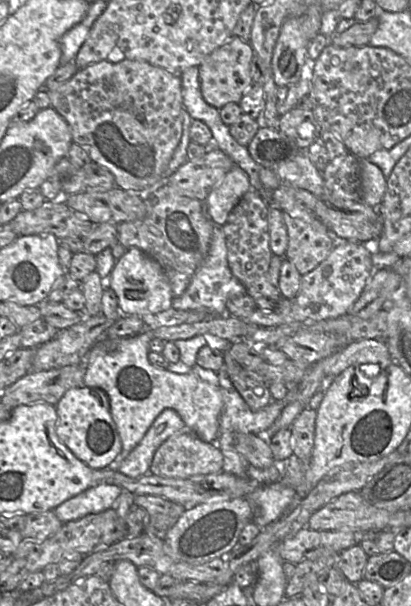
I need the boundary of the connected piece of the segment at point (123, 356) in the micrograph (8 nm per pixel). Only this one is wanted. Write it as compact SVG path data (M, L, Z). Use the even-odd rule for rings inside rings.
M208 321L164 326L128 337L104 336L89 350L83 385L100 388L107 394L110 414L120 436L121 458L135 448L164 409L175 410L187 430L203 441L211 443L218 438L223 408L221 388L202 380L193 369L178 374L154 367L147 358L149 343L153 339L173 342L190 339L199 334L209 334Z

